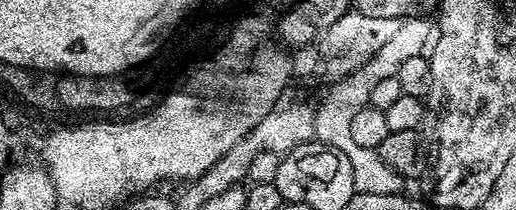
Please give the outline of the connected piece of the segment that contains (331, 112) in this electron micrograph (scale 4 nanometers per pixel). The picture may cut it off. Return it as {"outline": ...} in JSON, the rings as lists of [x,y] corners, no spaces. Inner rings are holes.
{"outline":[[[403,16],[396,21],[393,35],[385,41],[372,58],[369,58],[360,68],[346,75],[346,77],[333,81],[328,87],[329,90],[324,96],[324,100],[317,108],[314,118],[310,120],[310,130],[312,128],[315,140],[323,147],[331,147],[339,152],[350,163],[350,172],[352,172],[353,188],[359,191],[372,191],[385,194],[401,193],[402,177],[386,169],[381,162],[372,155],[368,145],[360,144],[351,140],[348,136],[349,115],[353,113],[360,103],[365,103],[369,99],[368,91],[371,86],[381,77],[386,75],[397,74],[400,63],[411,55],[424,52],[429,45],[433,35],[431,23],[420,16]]]}

